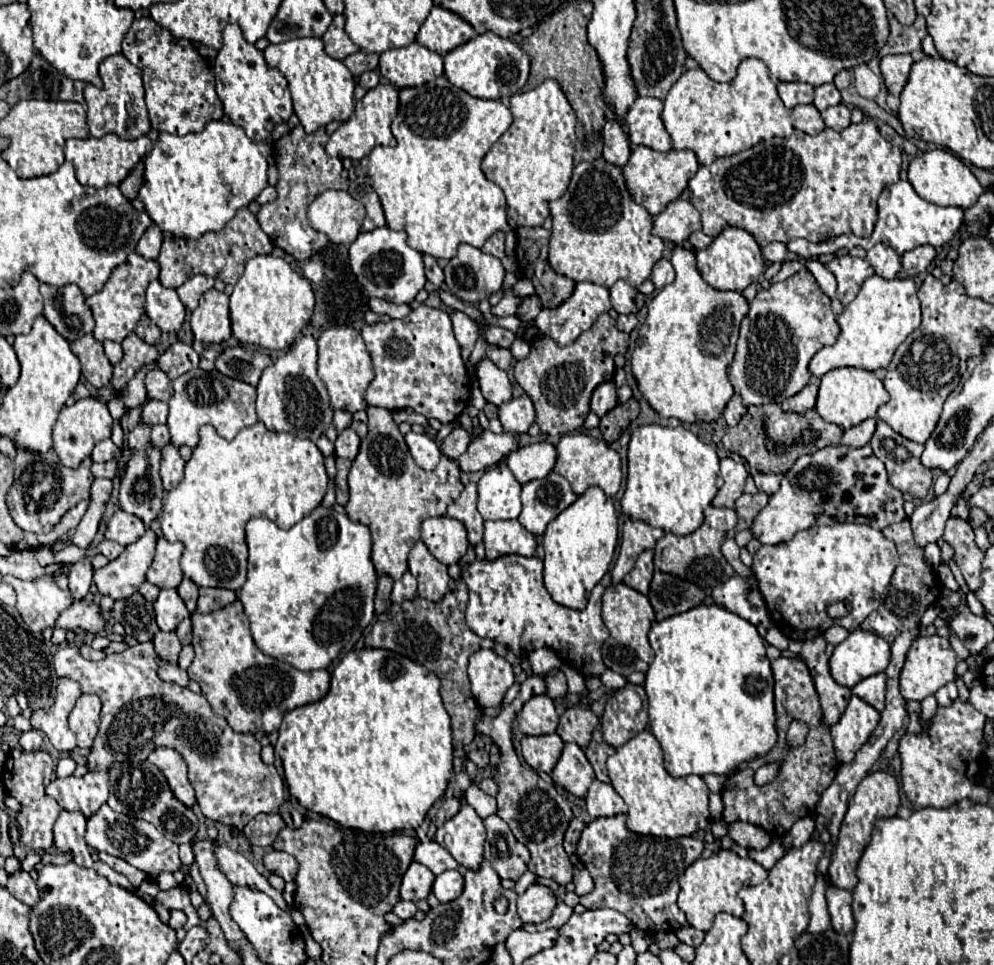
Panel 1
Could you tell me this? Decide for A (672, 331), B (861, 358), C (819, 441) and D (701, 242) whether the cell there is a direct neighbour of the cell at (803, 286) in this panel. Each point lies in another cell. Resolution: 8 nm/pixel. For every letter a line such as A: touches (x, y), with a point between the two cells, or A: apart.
A: touches (735, 349)
B: touches (824, 347)
C: touches (764, 404)
D: apart

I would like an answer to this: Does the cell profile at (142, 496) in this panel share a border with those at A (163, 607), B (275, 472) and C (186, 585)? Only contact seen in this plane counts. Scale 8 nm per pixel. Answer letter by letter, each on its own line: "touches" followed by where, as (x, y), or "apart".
A: apart
B: touches (161, 504)
C: apart

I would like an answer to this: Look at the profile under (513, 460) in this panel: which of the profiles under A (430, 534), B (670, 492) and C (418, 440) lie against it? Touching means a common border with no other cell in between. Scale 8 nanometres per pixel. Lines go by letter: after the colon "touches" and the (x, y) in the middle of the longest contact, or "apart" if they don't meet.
A: apart
B: apart
C: apart

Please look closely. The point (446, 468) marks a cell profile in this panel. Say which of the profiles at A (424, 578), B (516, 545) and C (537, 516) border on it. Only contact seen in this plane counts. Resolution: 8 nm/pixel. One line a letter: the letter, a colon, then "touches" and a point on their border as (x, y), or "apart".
A: touches (409, 552)
B: apart
C: apart

